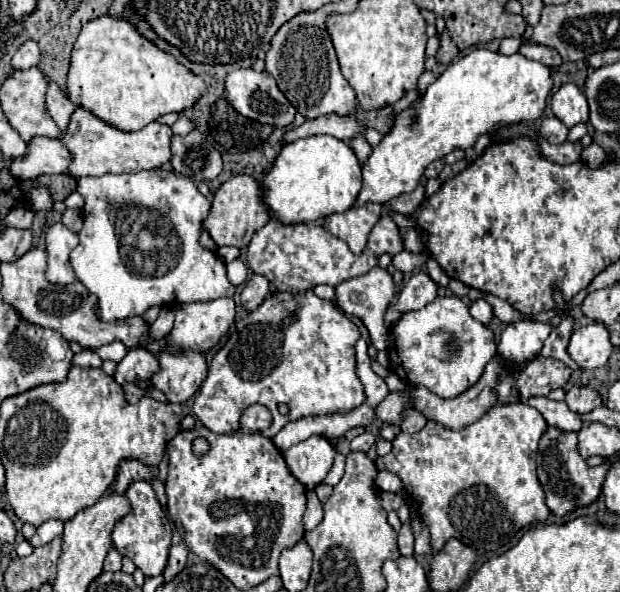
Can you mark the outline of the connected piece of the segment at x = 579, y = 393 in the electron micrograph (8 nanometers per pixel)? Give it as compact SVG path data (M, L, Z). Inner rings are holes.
M573 386L573 388L569 388L567 396L565 396L565 402L567 402L569 410L577 412L577 414L591 412L593 408L603 404L601 396L593 388L587 388L587 386Z

